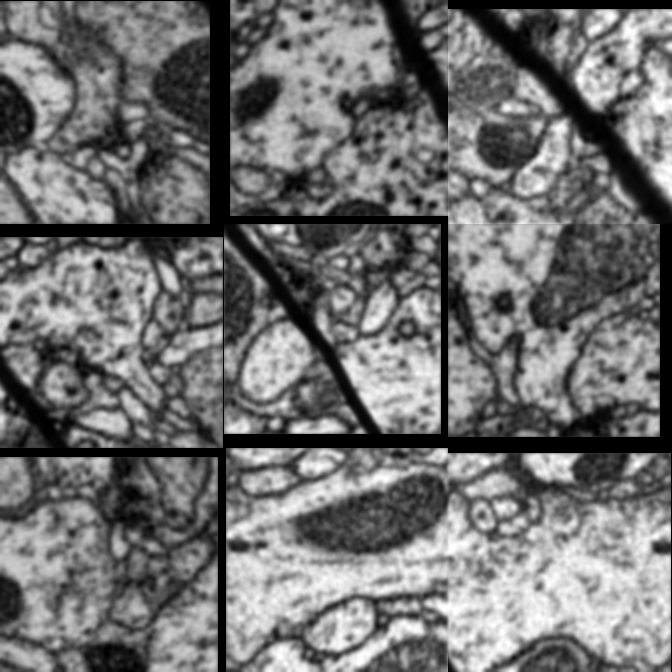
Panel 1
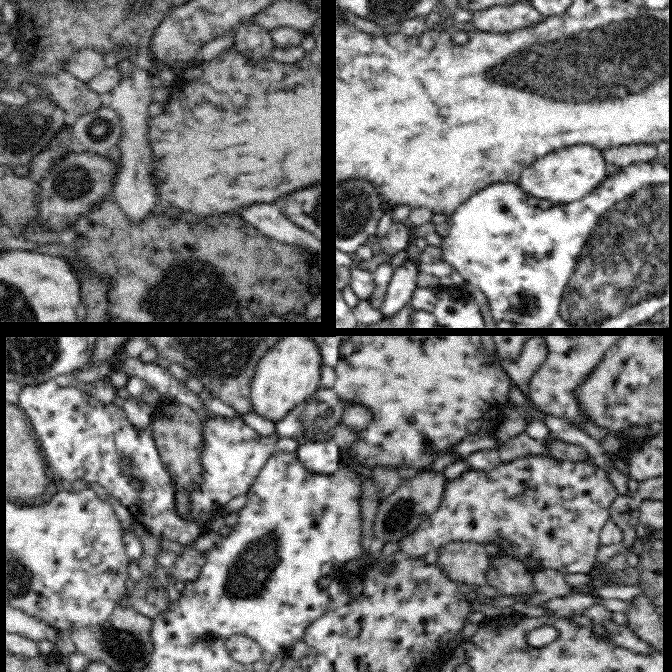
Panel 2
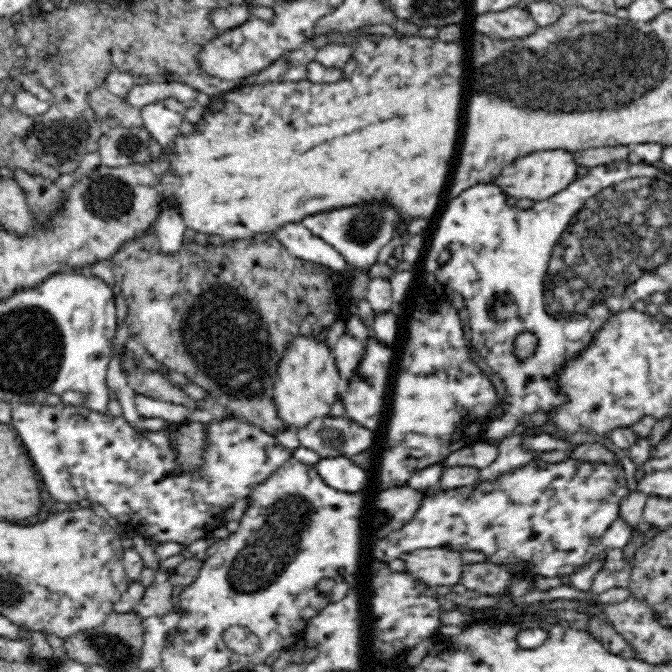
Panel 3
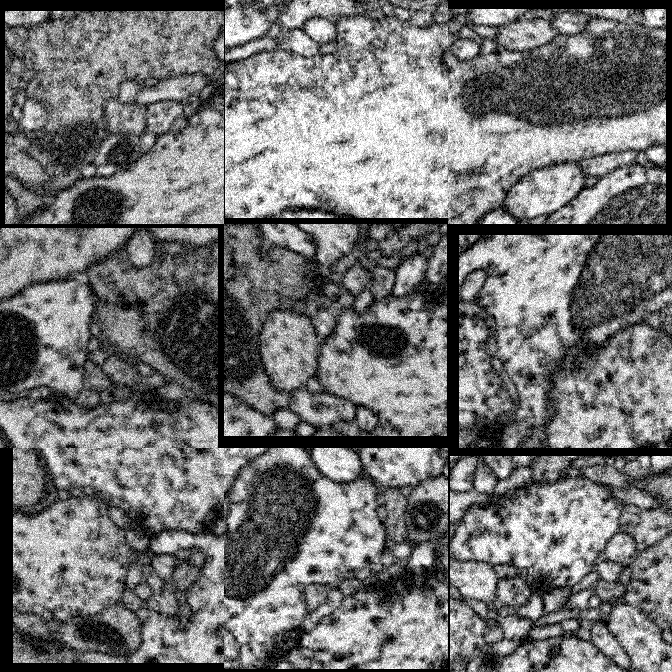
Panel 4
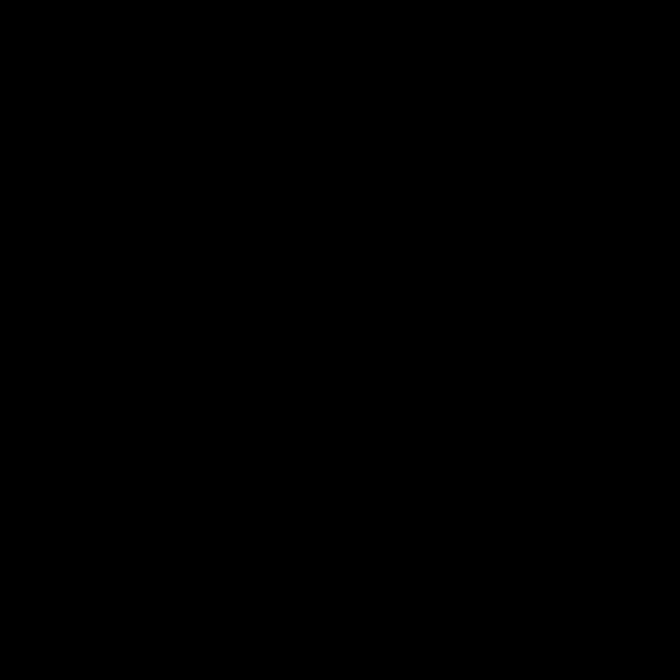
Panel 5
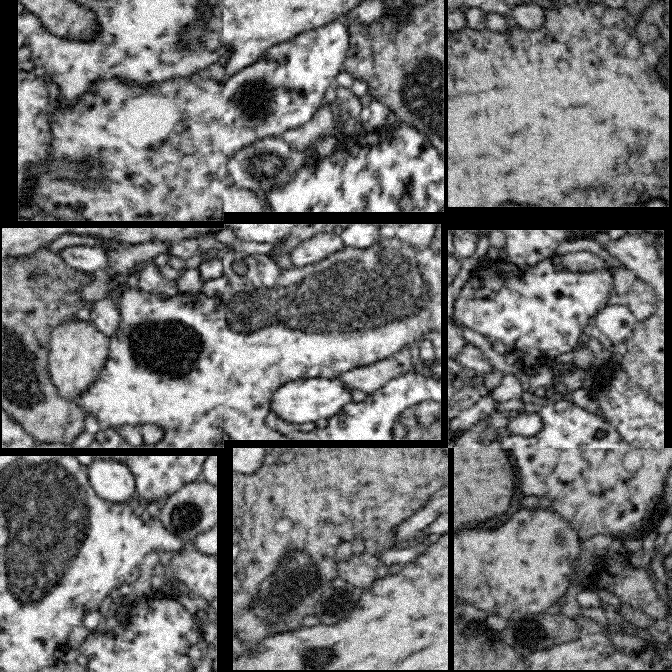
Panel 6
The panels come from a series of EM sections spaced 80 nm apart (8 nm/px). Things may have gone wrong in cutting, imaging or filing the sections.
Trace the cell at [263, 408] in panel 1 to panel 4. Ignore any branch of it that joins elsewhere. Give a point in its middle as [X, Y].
[321, 410]

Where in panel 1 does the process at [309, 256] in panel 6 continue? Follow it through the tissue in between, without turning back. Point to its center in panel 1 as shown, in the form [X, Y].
[280, 479]

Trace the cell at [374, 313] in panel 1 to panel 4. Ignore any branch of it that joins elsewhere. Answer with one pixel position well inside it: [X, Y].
[410, 274]

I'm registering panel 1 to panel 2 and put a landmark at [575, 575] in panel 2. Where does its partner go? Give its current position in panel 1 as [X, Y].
[117, 382]

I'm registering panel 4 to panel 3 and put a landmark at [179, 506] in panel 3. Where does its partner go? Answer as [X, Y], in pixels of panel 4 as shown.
[182, 492]

